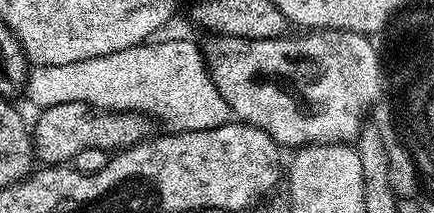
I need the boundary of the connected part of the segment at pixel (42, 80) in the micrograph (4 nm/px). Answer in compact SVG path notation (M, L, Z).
M174 37L171 41L158 40L133 45L112 55L100 55L96 59L80 59L80 63L34 65L26 74L24 97L38 111L56 107L60 103L84 103L93 109L105 109L111 113L144 113L155 122L162 121L161 128L168 133L208 131L227 124L232 117L230 108L220 95L216 83L210 78L200 45L194 41L185 41L182 37Z

